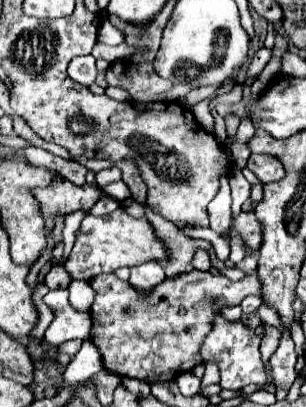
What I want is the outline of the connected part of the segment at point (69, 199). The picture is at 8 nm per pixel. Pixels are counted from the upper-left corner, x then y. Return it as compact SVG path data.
M53 180L51 186L35 190L35 198L41 204L47 230L53 228L55 224L53 218L57 214L71 214L75 210L87 210L101 198L101 194L103 192L95 184L75 186L69 180L63 180L63 182Z

